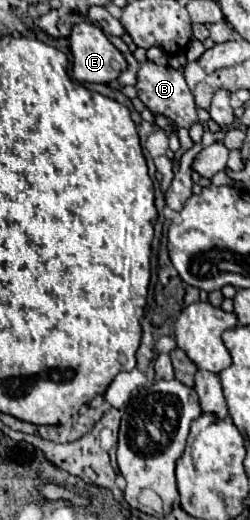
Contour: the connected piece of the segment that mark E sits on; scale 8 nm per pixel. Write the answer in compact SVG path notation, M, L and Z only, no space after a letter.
M90 21L72 27L70 51L74 55L72 77L80 83L112 83L128 69L124 55Z

